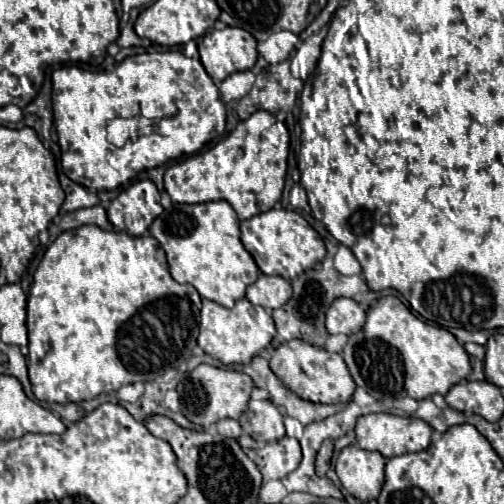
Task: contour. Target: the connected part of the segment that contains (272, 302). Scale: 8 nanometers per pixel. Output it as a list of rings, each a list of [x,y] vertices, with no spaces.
[[[259,274],[259,280],[247,288],[247,298],[255,306],[263,306],[265,310],[275,310],[287,304],[291,296],[291,282],[281,276],[265,276]]]

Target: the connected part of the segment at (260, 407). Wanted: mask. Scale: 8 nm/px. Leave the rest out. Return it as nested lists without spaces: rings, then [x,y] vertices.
[[[249,400],[249,408],[241,414],[239,424],[257,442],[277,442],[285,436],[283,414],[271,400]]]

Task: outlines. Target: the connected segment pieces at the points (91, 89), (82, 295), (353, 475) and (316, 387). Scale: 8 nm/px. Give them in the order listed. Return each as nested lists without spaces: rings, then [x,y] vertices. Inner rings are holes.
[[[167,50],[156,53],[143,53],[137,56],[125,58],[119,66],[115,66],[111,72],[87,72],[77,66],[61,66],[51,76],[52,95],[51,108],[55,128],[59,134],[59,146],[61,146],[61,164],[63,172],[77,180],[77,184],[89,188],[89,190],[117,190],[127,188],[137,177],[141,170],[163,166],[167,160],[175,160],[181,156],[189,156],[199,152],[205,144],[215,140],[225,132],[225,104],[221,102],[219,90],[205,72],[203,64],[199,60],[191,60],[179,51]],[[129,102],[137,102],[141,114],[145,118],[157,118],[157,126],[153,134],[138,136],[123,146],[117,148],[107,142],[107,120],[117,118],[119,114],[115,110],[129,108]]]
[[[81,226],[75,230],[67,230],[49,246],[45,252],[31,284],[27,298],[27,330],[28,348],[27,368],[29,368],[29,380],[33,386],[33,394],[37,400],[43,402],[83,402],[91,400],[99,394],[117,392],[123,384],[135,384],[135,382],[149,382],[165,374],[167,368],[177,370],[179,374],[185,372],[187,362],[191,358],[191,352],[197,344],[199,334],[199,316],[201,312],[201,296],[191,284],[179,284],[171,278],[165,250],[159,246],[159,242],[153,236],[129,236],[127,232],[107,232],[99,226]]]
[[[359,446],[341,450],[335,472],[341,486],[357,500],[375,500],[385,482],[385,458],[379,452],[367,452]]]
[[[289,340],[279,348],[275,348],[269,364],[271,370],[303,400],[311,400],[317,404],[339,404],[339,402],[349,402],[355,392],[353,378],[349,376],[349,370],[345,368],[341,354],[327,352],[303,340]]]

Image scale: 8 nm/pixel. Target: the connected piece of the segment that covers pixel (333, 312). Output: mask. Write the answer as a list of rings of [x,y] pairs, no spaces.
[[[337,298],[327,310],[325,326],[329,334],[353,334],[359,332],[365,324],[365,312],[351,298]]]

